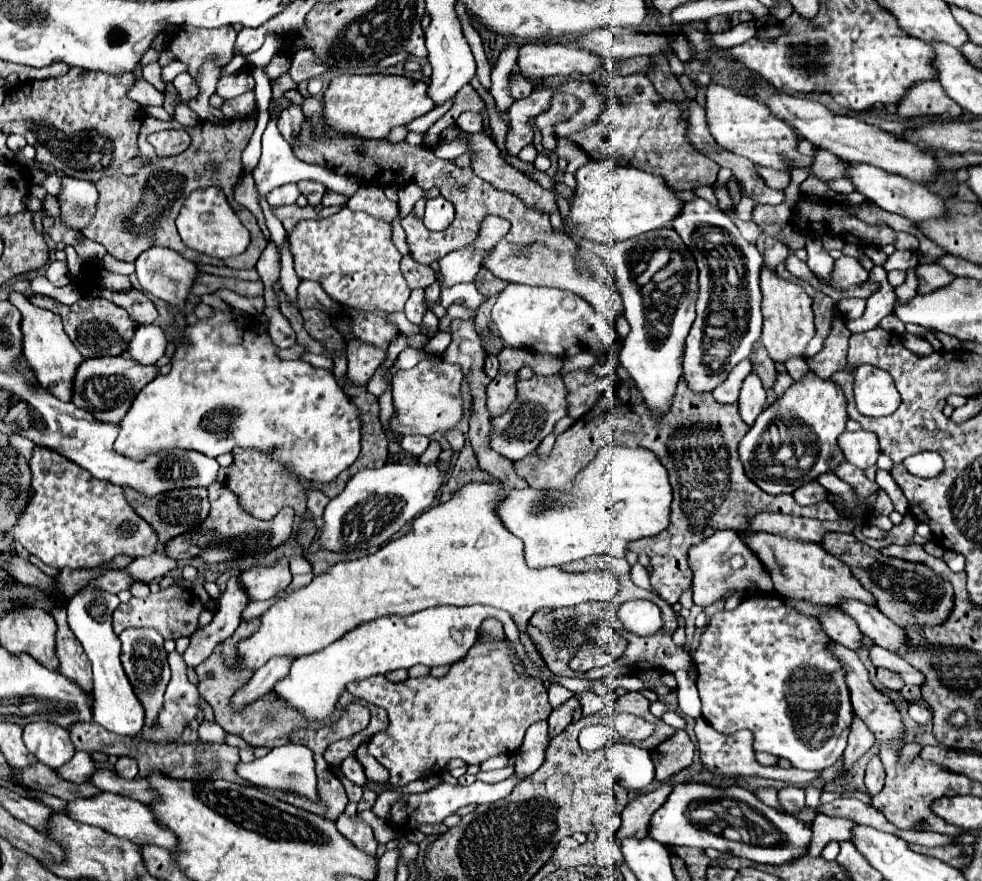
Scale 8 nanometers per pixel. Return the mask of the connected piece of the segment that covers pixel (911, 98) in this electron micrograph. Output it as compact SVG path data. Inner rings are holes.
M926 81L908 89L904 103L898 105L898 115L902 119L926 117L926 115L932 115L932 117L950 115L954 119L954 117L960 117L962 113L964 113L962 107L944 93L938 81L932 81L932 83Z

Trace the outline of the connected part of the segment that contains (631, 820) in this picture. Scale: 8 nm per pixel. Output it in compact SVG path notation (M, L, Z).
M664 783L650 793L638 795L632 799L622 811L622 827L616 837L646 837L648 835L648 821L656 809L664 805L668 795L672 793L672 785Z

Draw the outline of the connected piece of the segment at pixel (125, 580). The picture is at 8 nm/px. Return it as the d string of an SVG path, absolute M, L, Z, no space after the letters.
M108 571L108 573L104 573L104 577L90 581L90 585L96 585L100 589L108 589L110 593L120 593L122 589L130 589L130 585L136 581L138 579L134 579L126 571Z

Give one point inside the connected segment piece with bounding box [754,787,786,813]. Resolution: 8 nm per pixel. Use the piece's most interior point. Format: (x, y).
(769, 795)

